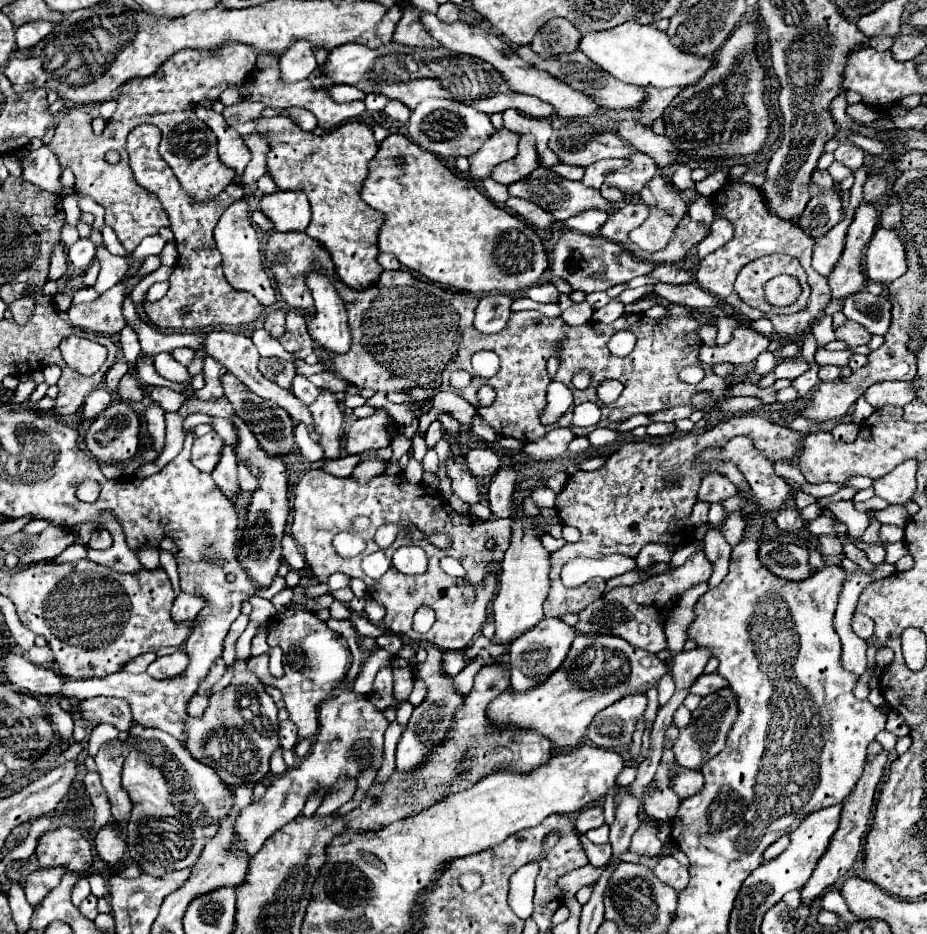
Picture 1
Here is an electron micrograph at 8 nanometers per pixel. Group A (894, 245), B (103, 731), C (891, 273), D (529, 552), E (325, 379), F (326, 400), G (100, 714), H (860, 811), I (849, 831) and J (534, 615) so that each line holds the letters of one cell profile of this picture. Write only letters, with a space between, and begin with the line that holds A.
A C
B
D J
E
F
G
H I

